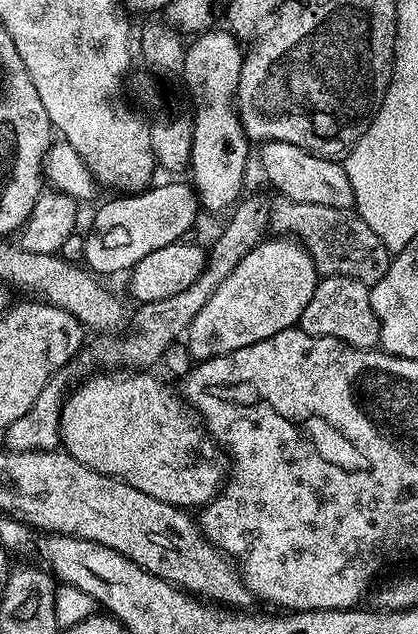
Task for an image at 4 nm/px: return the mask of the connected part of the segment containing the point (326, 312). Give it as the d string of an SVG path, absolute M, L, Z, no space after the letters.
M328 275L319 278L312 301L304 305L300 327L309 335L336 337L353 347L373 348L378 343L378 318L372 309L370 287L352 277Z

